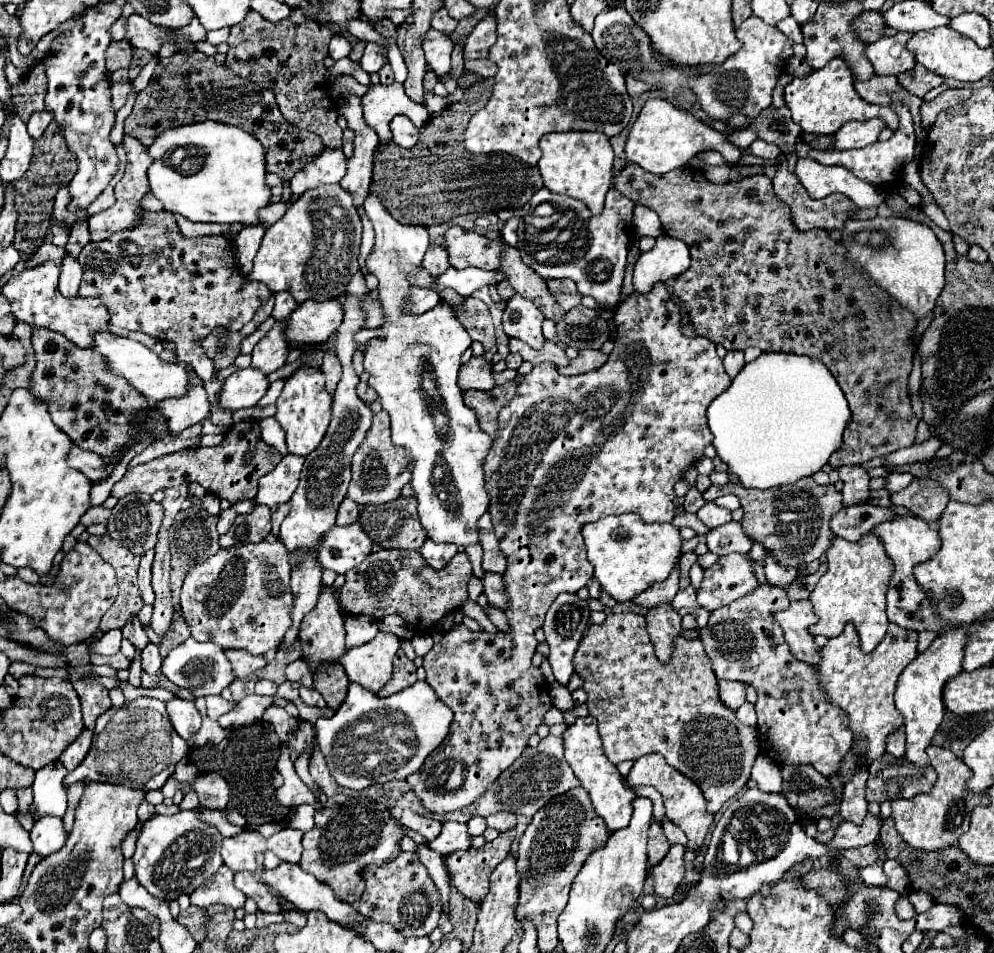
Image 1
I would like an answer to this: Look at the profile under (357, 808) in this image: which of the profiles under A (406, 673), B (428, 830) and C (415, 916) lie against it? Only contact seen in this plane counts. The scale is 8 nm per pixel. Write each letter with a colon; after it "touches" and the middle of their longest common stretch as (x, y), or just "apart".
A: apart
B: touches (399, 822)
C: touches (371, 866)

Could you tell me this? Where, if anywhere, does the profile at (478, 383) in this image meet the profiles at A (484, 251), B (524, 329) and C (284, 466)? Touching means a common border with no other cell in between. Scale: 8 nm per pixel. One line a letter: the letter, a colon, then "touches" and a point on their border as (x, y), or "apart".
A: apart
B: apart
C: apart

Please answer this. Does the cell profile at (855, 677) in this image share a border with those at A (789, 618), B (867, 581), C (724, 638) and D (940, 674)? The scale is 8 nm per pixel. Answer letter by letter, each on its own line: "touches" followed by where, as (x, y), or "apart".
A: touches (820, 656)
B: touches (859, 636)
C: touches (835, 704)
D: touches (895, 688)

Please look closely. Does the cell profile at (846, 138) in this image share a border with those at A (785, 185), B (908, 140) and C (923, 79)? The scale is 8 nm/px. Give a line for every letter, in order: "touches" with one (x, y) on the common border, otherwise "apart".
A: apart
B: touches (856, 148)
C: apart

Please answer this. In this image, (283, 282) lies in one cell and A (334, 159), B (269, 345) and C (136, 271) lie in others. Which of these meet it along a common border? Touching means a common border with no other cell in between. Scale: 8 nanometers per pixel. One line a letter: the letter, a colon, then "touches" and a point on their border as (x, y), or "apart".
A: touches (315, 188)
B: apart
C: touches (262, 282)

